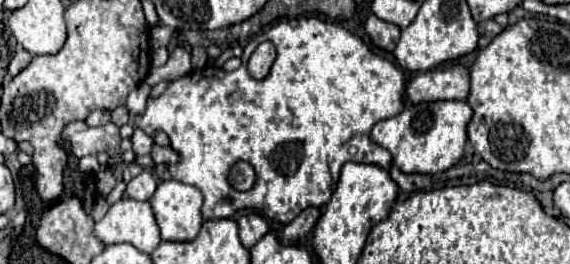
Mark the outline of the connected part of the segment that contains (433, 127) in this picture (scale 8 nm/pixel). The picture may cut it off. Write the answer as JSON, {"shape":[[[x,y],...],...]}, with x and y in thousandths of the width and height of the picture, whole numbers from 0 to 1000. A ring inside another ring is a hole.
{"shape":[[[768,379],[712,402],[698,439],[667,455],[653,492],[653,530],[684,568],[691,621],[719,659],[768,659],[800,629],[814,591],[821,530],[818,477],[828,447],[828,409],[814,379]]]}

